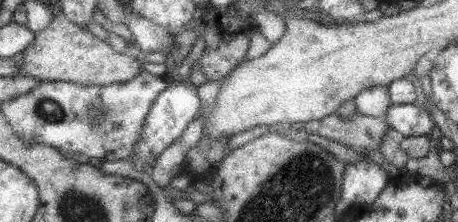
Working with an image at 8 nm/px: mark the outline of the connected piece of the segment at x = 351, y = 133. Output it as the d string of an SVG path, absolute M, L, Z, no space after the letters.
M356 112L349 120L341 120L335 113L331 113L319 120L304 122L302 129L336 140L359 153L367 148L379 150L379 141L386 135L386 130L391 128L388 128L382 117L363 116Z

